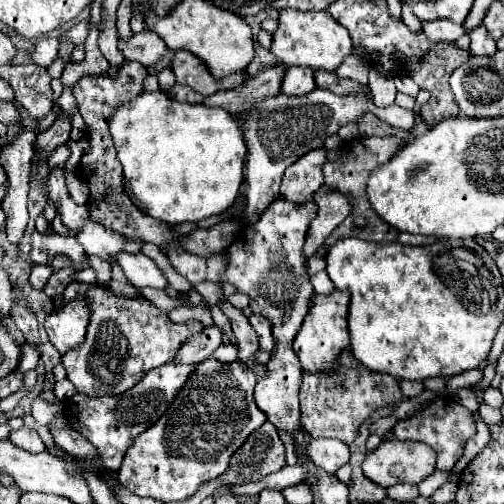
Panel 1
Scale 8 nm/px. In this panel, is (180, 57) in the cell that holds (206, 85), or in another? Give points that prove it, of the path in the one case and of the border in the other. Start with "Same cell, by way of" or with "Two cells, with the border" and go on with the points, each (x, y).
Same cell, by way of (189, 60)

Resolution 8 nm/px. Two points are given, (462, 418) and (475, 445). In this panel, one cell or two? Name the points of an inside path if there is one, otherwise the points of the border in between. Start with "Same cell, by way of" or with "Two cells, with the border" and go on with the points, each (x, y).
Two cells, with the border (450, 471), (464, 455), (464, 444), (467, 443), (467, 441), (471, 439), (471, 437), (475, 436), (475, 434), (478, 431), (475, 425), (474, 413)

